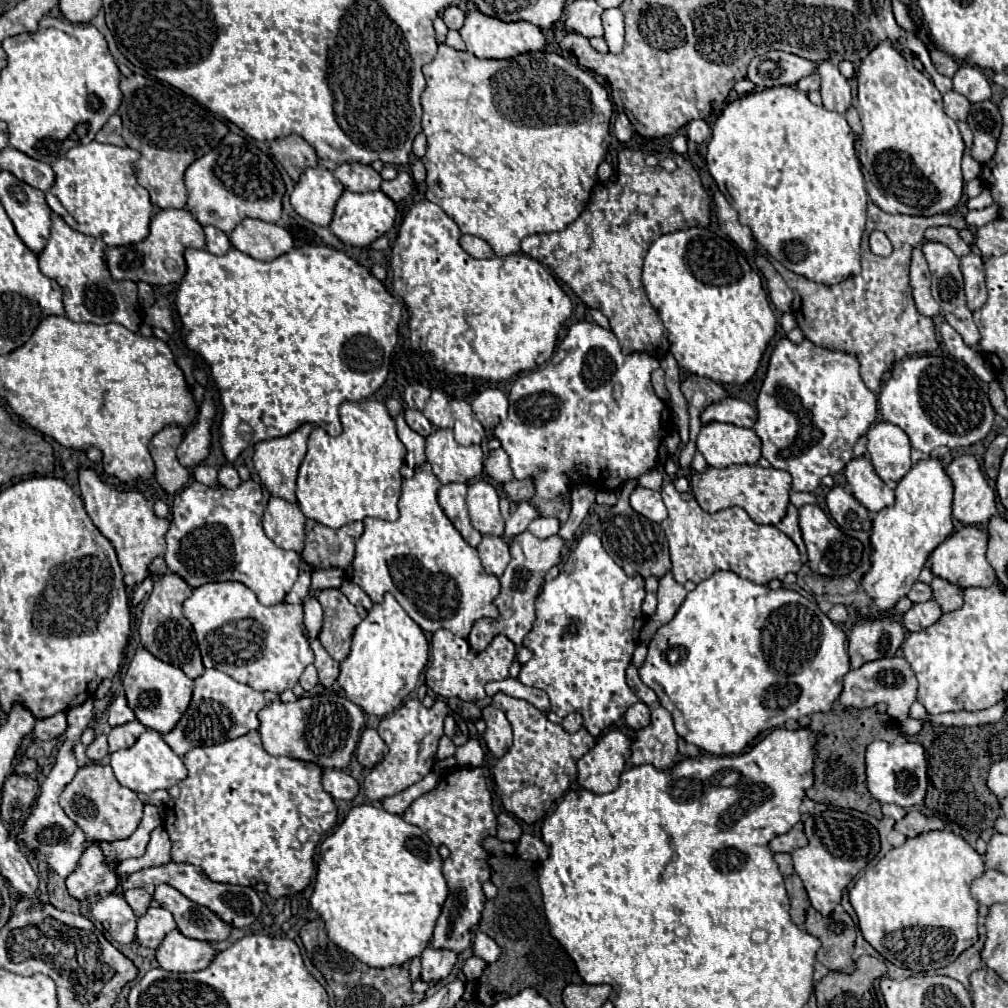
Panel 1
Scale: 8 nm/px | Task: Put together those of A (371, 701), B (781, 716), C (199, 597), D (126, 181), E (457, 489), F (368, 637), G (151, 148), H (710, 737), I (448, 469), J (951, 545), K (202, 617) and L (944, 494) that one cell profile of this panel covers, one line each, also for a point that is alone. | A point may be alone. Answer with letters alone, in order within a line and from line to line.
A F
B H
C K
D
E
G
I
J
L

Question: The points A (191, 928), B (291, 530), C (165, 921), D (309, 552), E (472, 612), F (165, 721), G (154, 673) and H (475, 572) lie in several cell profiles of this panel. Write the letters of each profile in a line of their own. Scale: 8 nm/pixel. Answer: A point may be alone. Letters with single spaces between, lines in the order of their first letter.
A
B
C
D
E H
F G

